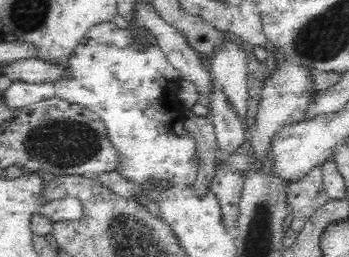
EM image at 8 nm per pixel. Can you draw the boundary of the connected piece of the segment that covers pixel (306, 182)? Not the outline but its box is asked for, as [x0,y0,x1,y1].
[287,167,329,232]

